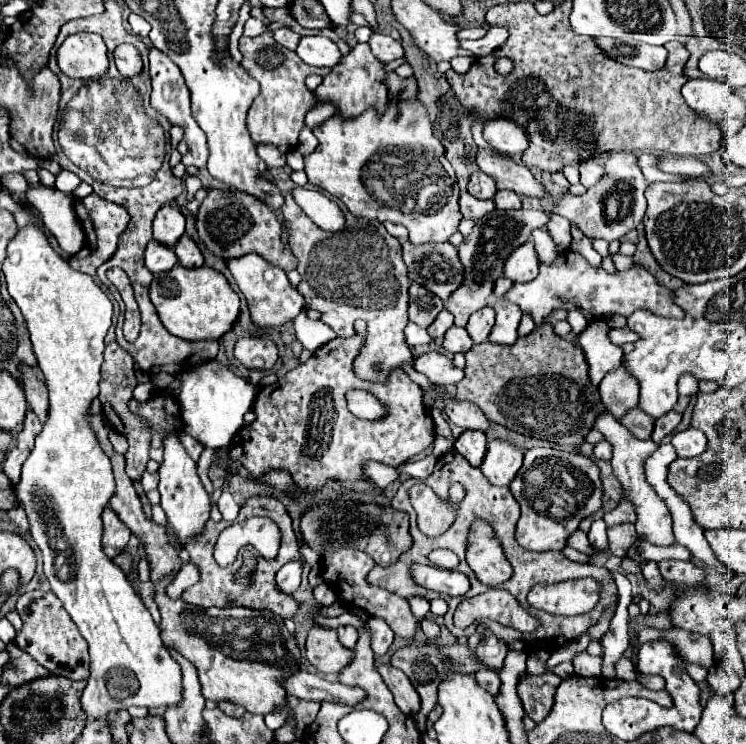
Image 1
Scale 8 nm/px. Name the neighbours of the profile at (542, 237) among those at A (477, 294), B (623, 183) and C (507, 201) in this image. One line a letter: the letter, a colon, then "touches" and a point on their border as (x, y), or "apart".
A: touches (535, 228)
B: apart
C: apart

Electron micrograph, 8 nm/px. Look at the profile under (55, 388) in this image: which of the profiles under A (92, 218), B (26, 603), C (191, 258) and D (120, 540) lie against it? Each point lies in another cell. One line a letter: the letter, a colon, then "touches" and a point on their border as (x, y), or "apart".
A: touches (82, 271)
B: touches (77, 628)
C: apart
D: touches (102, 536)

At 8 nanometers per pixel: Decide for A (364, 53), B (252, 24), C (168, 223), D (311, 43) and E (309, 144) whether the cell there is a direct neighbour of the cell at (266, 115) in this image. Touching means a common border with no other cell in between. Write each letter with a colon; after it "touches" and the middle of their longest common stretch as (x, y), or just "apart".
A: touches (316, 97)
B: touches (255, 35)
C: apart
D: touches (310, 64)
E: touches (298, 136)

